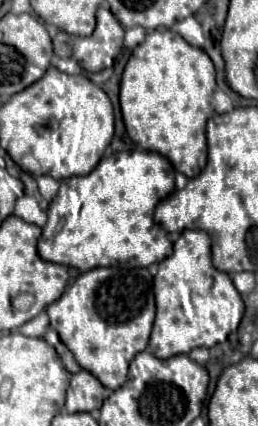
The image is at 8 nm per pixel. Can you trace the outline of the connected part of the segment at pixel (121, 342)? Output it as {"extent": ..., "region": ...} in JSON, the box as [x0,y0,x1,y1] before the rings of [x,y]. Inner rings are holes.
{"extent":[48,267,154,389],"region":[[[96,267],[82,273],[72,289],[48,305],[50,325],[58,331],[62,343],[74,353],[78,365],[108,387],[118,389],[126,383],[128,363],[134,353],[144,351],[154,323],[154,293],[152,275],[148,269],[128,267]],[[132,325],[132,327],[130,327]],[[132,329],[130,333],[122,333]]]}

